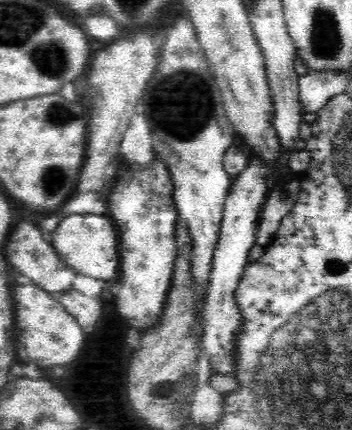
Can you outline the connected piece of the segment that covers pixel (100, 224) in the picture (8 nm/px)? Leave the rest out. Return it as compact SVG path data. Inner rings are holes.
M69 214L59 222L52 234L51 244L57 256L77 274L98 278L108 284L118 274L121 261L118 251L119 234L115 224L106 215Z

